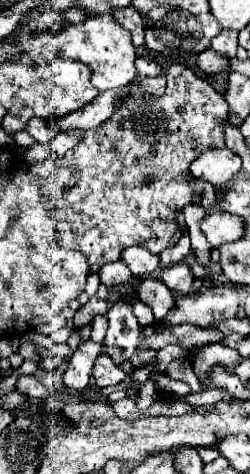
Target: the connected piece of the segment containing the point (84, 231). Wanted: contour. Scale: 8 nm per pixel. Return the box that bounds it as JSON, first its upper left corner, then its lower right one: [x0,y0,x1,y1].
[29,57,229,265]

